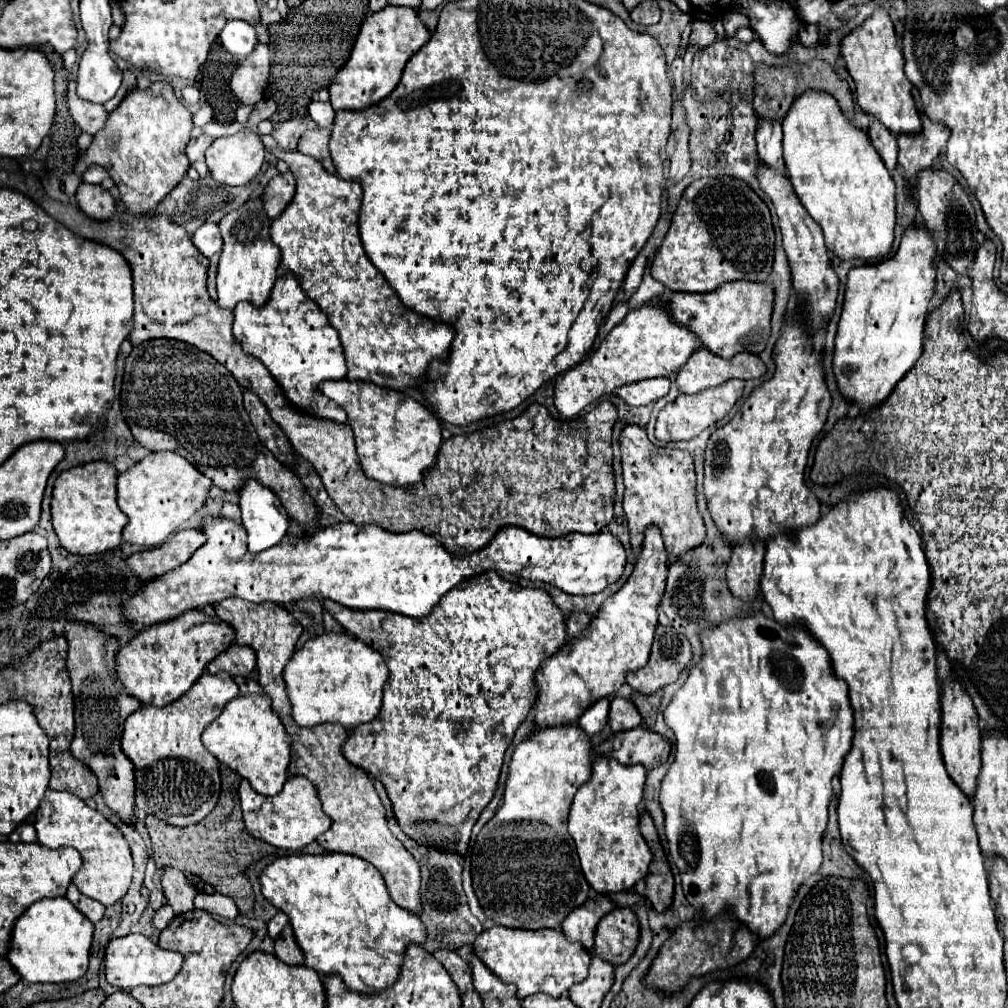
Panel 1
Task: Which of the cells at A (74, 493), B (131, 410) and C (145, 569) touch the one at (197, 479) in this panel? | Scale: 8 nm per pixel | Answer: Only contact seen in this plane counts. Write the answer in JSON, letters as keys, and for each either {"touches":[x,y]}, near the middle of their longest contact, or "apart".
{"A":{"touches":[120,509]},"B":{"touches":[188,462]},"C":{"touches":[163,542]}}

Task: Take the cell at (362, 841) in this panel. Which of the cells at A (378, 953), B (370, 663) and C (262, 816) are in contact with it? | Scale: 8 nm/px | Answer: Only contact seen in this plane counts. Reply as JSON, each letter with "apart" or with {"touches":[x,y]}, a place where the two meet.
{"A":{"touches":[378,872]},"B":{"touches":[324,723]},"C":{"touches":[319,799]}}

